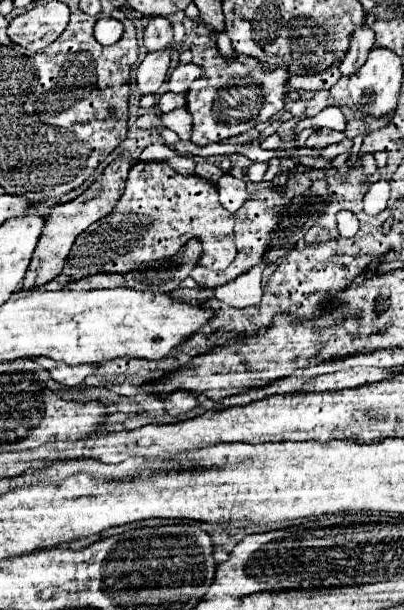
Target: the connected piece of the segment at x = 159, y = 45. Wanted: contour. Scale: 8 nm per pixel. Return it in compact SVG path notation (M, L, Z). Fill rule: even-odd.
M151 17L145 27L145 49L147 51L163 51L173 47L173 29L165 17Z

